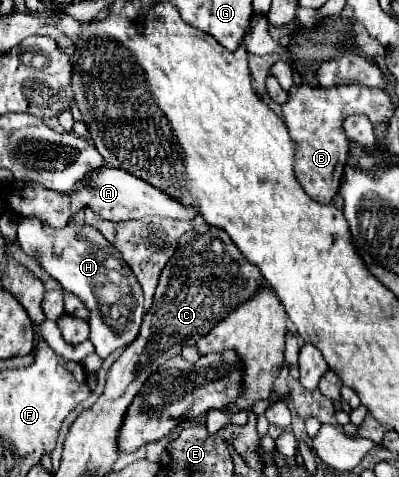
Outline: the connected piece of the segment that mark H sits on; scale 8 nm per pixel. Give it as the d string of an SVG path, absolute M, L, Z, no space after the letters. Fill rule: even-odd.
M37 219L19 221L19 245L29 257L37 257L43 269L59 281L59 285L77 295L91 311L89 317L89 341L99 357L109 357L115 349L127 347L139 335L143 321L143 289L121 259L121 253L93 227L69 223L63 229L41 225ZM113 263L123 263L123 275L113 271Z

